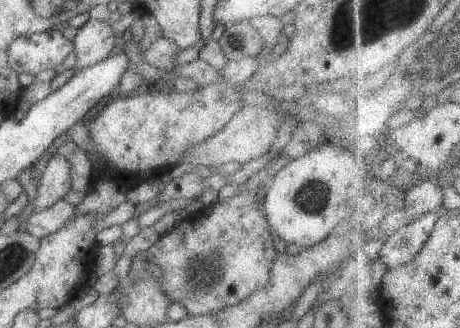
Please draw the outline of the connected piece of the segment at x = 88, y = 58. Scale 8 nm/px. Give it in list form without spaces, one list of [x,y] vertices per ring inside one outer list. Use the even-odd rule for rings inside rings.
[[[89,17],[76,30],[72,40],[73,51],[76,54],[76,65],[73,70],[94,65],[102,61],[109,54],[115,36],[111,31],[111,21],[100,21]]]

